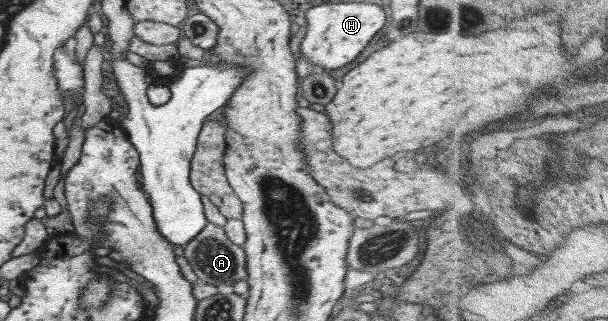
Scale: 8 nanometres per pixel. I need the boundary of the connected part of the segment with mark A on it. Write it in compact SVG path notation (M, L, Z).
M206 222L206 226L190 242L182 248L182 256L188 262L190 270L196 275L198 282L218 286L233 286L239 280L247 279L244 252L241 246L231 243L226 238L222 227Z

